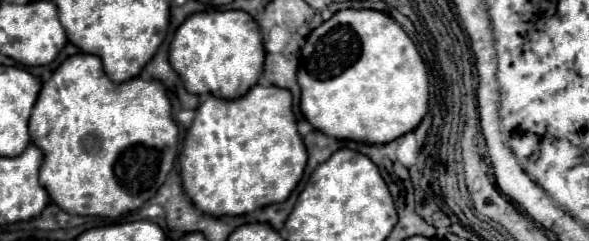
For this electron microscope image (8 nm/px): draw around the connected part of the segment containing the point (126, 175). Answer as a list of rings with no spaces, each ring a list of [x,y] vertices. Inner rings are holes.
[[[73,54],[69,56],[55,72],[53,76],[43,84],[39,98],[35,102],[35,108],[31,112],[29,118],[29,134],[31,134],[31,142],[33,142],[33,130],[35,130],[35,146],[39,146],[45,152],[45,162],[39,170],[39,182],[41,186],[45,186],[45,190],[49,192],[51,200],[65,212],[69,214],[81,214],[81,216],[103,216],[103,218],[119,218],[125,212],[133,212],[137,208],[141,208],[151,196],[155,196],[155,192],[161,188],[161,184],[165,182],[169,170],[173,168],[173,160],[177,154],[177,144],[179,144],[179,128],[175,124],[175,120],[171,118],[171,102],[167,96],[165,86],[159,80],[143,80],[143,78],[131,78],[127,82],[115,84],[113,80],[109,80],[103,72],[103,64],[101,58],[93,56],[93,54]]]

